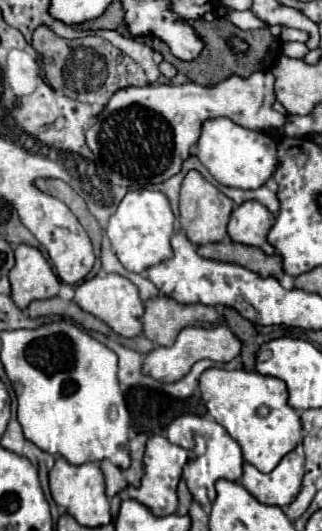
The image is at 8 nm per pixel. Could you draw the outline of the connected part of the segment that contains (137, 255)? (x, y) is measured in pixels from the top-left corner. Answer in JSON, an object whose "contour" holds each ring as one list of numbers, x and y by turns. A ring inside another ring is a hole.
{"contour":[[129,191,123,197,123,203,119,203,115,215,111,215,107,227,107,237,123,267,141,273,161,261,171,259,173,251,169,239,173,235,173,221,175,217,169,199,161,191]]}

